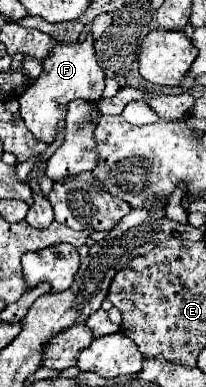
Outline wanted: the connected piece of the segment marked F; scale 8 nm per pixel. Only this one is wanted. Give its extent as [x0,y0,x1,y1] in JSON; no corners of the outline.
[18,37,104,143]

